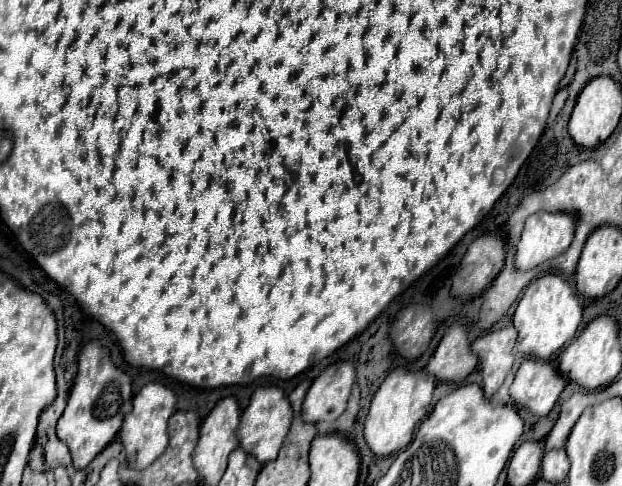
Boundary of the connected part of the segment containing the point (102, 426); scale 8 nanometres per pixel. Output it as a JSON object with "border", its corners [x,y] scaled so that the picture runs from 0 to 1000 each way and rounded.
{"border":[[[153,698],[140,706],[127,726],[127,763],[121,776],[121,800],[111,809],[108,837],[92,866],[92,899],[111,920],[121,965],[137,965],[156,932],[162,932],[191,891],[198,858],[211,846],[211,776],[195,763],[175,722]]]}

